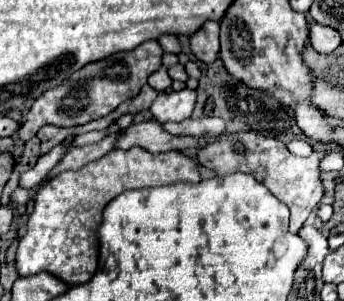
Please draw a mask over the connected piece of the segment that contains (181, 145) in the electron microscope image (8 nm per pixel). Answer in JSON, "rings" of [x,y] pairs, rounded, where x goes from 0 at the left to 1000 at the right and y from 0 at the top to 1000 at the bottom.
{"rings":[[[416,405],[416,412],[381,412],[358,452],[340,472],[340,492],[381,492],[404,485],[422,492],[427,505],[462,512],[462,505],[491,505],[491,498],[544,498],[544,492],[573,492],[578,458],[567,452],[503,452],[480,439],[480,425],[462,405]]]}

